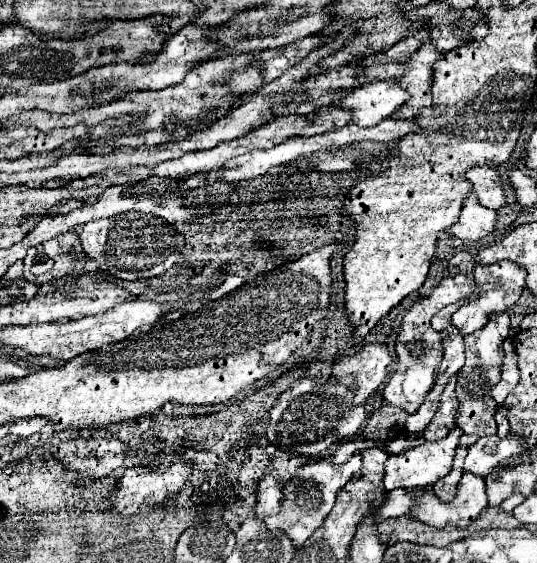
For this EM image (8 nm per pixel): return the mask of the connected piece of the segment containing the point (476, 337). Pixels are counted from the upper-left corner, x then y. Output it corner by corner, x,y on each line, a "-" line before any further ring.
495,313
491,315
489,323
467,335
465,337
465,365
457,373
457,399
459,399
459,409
457,409
457,427
463,431
459,445
471,447
479,437
483,435
495,435
497,433
497,423
495,423
495,409
497,403
491,397
491,387
501,381
501,369
503,369
503,341
509,335
509,315
507,313

